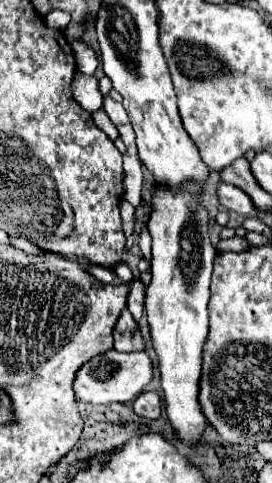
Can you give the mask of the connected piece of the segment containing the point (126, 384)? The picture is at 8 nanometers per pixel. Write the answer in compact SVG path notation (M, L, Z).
M115 349L93 357L75 377L75 395L87 403L127 403L133 401L153 379L153 361L145 351L119 353Z

